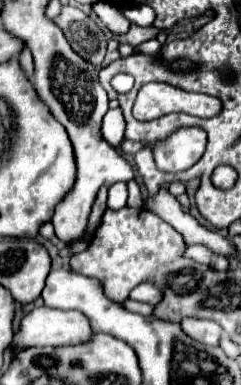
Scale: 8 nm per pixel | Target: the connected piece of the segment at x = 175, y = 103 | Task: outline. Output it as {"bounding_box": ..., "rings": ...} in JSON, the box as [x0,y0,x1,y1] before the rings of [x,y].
{"bounding_box":[132,82,220,120],"rings":[[[150,82],[140,88],[132,109],[137,120],[154,120],[170,112],[186,112],[210,118],[220,112],[220,100],[204,94],[190,94],[164,82]]]}

